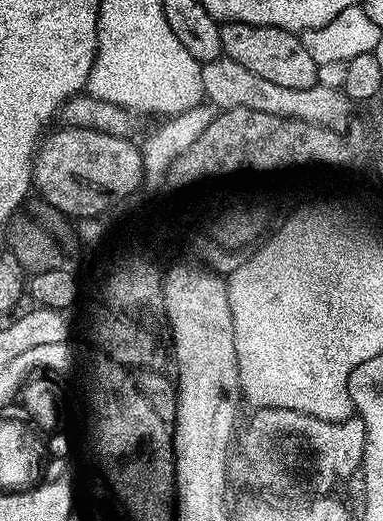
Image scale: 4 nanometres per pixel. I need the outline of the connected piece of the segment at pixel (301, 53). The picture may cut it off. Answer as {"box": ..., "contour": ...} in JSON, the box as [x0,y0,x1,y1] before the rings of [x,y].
{"box":[221,21,317,88],"contour":[[[225,21],[221,23],[221,50],[224,58],[239,61],[239,65],[251,69],[251,73],[259,73],[277,85],[307,88],[317,83],[317,63],[305,48],[305,40],[300,34],[267,25]]]}

